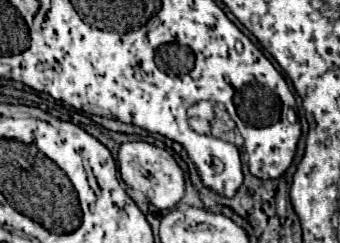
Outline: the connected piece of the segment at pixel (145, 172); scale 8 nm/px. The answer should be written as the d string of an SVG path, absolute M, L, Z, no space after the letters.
M144 141L122 143L118 151L118 169L124 183L136 191L142 191L148 197L148 201L158 209L170 209L184 197L184 171L166 149L160 149Z

